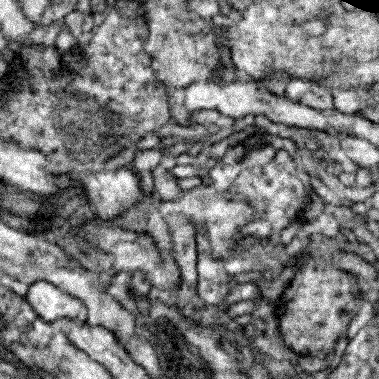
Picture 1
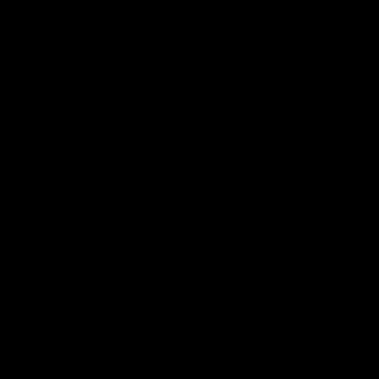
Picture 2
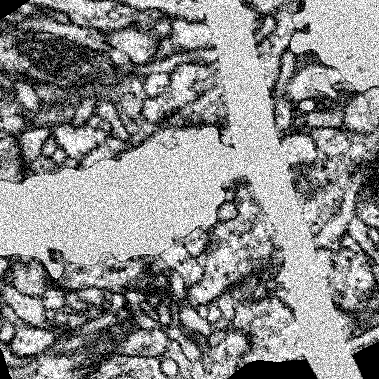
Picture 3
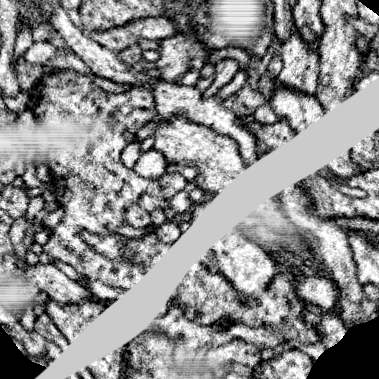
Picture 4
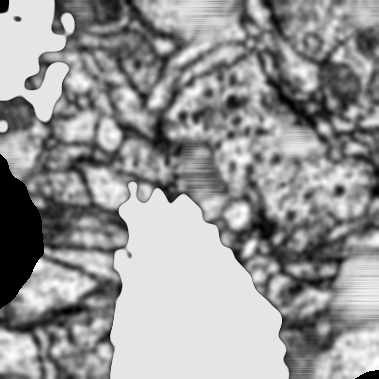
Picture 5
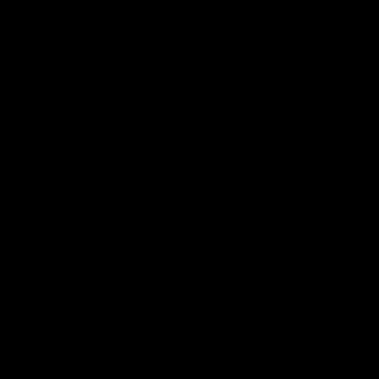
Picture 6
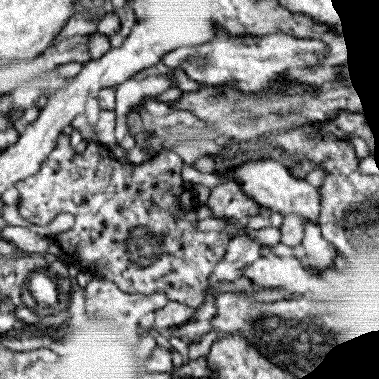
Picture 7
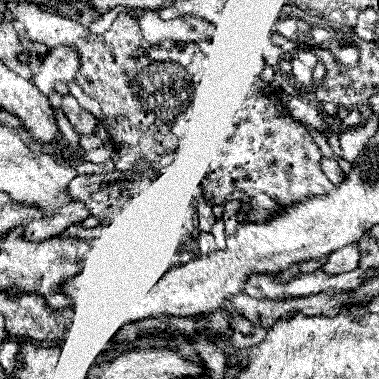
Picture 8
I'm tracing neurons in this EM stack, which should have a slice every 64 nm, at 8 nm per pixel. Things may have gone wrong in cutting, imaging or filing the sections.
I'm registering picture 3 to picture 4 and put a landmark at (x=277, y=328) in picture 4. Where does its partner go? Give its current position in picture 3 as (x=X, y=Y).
(x=358, y=155)

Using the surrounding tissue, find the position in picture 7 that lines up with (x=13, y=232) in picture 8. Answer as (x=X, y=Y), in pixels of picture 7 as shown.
(x=257, y=79)

